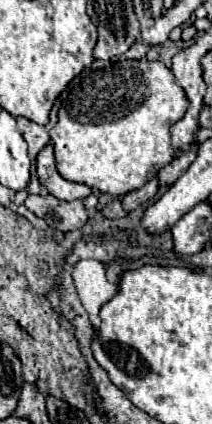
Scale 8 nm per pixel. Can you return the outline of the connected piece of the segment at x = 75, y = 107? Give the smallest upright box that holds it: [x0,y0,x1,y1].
[49,61,185,197]

